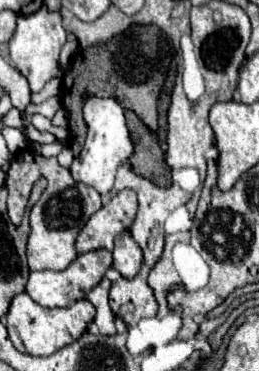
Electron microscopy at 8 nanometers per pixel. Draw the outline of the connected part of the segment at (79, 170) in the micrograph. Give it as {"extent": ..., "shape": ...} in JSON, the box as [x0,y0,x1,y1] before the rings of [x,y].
{"extent":[71,97,133,195],"shape":[[[87,97],[83,107],[83,117],[89,127],[85,147],[81,155],[71,165],[71,175],[79,183],[91,185],[101,195],[107,195],[113,187],[117,169],[133,155],[133,143],[129,137],[129,129],[125,125],[123,107],[115,99],[99,99],[99,97]]]}

